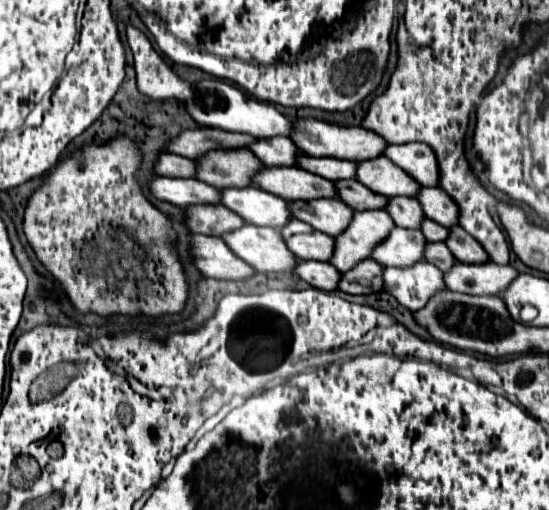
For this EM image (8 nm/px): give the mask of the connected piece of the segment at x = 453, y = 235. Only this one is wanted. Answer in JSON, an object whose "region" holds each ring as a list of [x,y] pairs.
{"region":[[[452,226],[450,228],[450,238],[446,240],[446,246],[452,250],[452,254],[456,256],[458,262],[464,262],[464,264],[484,264],[484,262],[490,262],[490,256],[480,246],[480,242],[476,238],[472,238],[460,226]]]}

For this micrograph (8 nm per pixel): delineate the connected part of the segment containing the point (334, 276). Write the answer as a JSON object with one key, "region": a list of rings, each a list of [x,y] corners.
{"region":[[[298,262],[294,272],[310,286],[322,288],[326,292],[338,290],[338,280],[342,278],[342,274],[328,262]]]}

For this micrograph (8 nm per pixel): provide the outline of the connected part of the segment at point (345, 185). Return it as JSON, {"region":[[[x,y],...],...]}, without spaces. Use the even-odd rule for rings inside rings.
{"region":[[[346,180],[346,182],[336,182],[338,186],[338,198],[352,206],[354,210],[378,210],[386,208],[388,198],[382,194],[372,192],[370,188],[362,186],[358,180]]]}

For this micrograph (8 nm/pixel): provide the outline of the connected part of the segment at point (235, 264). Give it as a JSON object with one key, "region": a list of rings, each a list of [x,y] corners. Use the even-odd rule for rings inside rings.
{"region":[[[196,234],[192,236],[190,244],[194,246],[194,256],[196,256],[194,264],[208,278],[242,282],[256,274],[256,270],[250,264],[246,264],[242,258],[238,258],[222,238]]]}

